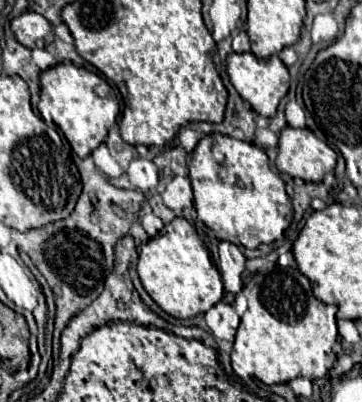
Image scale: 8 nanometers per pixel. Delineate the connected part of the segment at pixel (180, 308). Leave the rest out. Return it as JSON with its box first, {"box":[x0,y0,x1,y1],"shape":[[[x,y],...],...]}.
{"box":[137,218,225,320],"shape":[[[175,218],[173,222],[165,224],[155,238],[149,238],[141,246],[137,272],[147,294],[169,316],[179,320],[205,314],[223,298],[225,292],[221,274],[217,272],[217,266],[213,264],[203,238],[185,218]]]}

